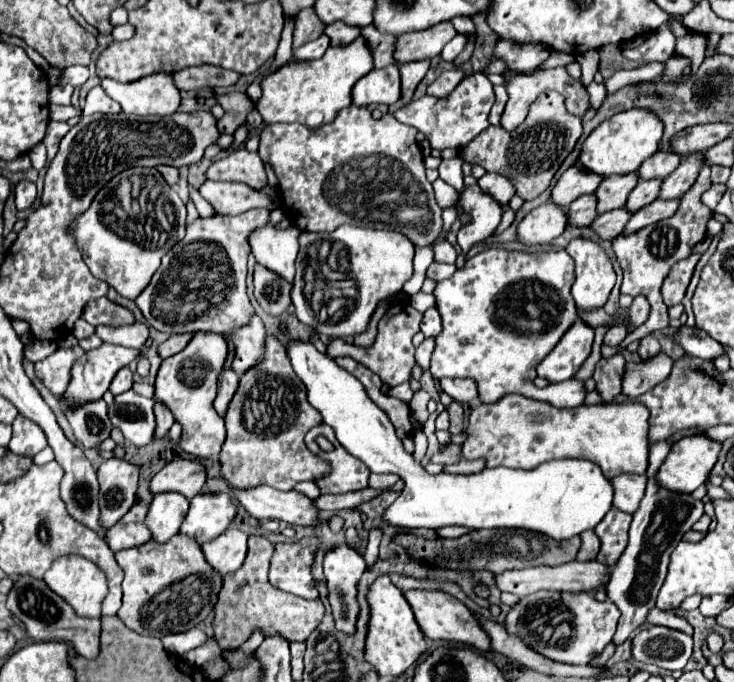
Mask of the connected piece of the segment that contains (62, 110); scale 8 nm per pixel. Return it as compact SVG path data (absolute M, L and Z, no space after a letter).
M49 105L49 117L53 121L68 121L70 118L81 116L81 110L74 108L72 105Z

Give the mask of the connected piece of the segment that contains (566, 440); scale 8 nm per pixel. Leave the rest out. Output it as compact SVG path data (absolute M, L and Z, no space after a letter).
M508 394L508 398L492 404L478 406L468 420L470 436L462 446L462 456L468 460L486 458L486 466L506 466L506 468L522 468L532 470L542 462L560 460L560 458L584 458L598 464L608 480L632 472L644 474L648 466L648 408L640 402L628 404L594 404L594 406L578 406L578 408L554 408L548 402L538 402L530 398L520 398L520 394Z

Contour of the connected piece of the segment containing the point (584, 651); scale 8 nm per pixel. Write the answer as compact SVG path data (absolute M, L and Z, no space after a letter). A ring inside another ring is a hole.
M540 590L536 594L520 598L512 610L506 614L504 628L508 634L520 636L524 644L528 644L532 650L542 654L548 660L562 662L562 664L588 664L594 656L598 656L608 640L612 640L616 632L616 624L620 618L620 610L610 602L598 602L590 594L572 594L572 592L550 592ZM568 624L572 630L572 652L566 652L570 644L570 638L554 638L556 628Z

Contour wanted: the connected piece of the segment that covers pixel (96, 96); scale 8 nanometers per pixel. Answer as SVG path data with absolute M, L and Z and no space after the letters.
M94 86L88 96L86 96L86 106L82 108L84 114L118 114L120 112L120 104L114 102L104 90L102 86Z

